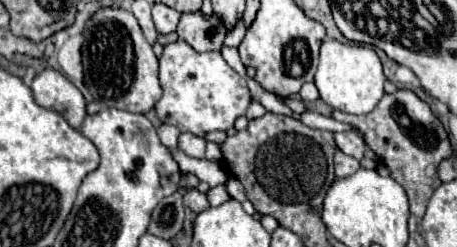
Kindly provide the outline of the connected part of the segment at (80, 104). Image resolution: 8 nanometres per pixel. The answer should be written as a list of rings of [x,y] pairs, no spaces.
[[[43,70],[35,76],[31,84],[35,102],[47,110],[59,112],[71,128],[79,130],[85,118],[85,98],[77,90],[73,82],[69,82],[61,72],[57,70]]]

